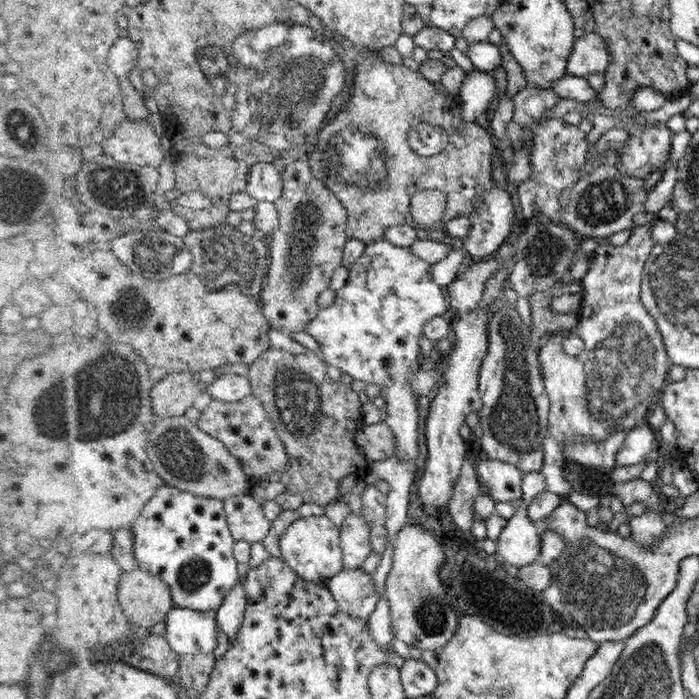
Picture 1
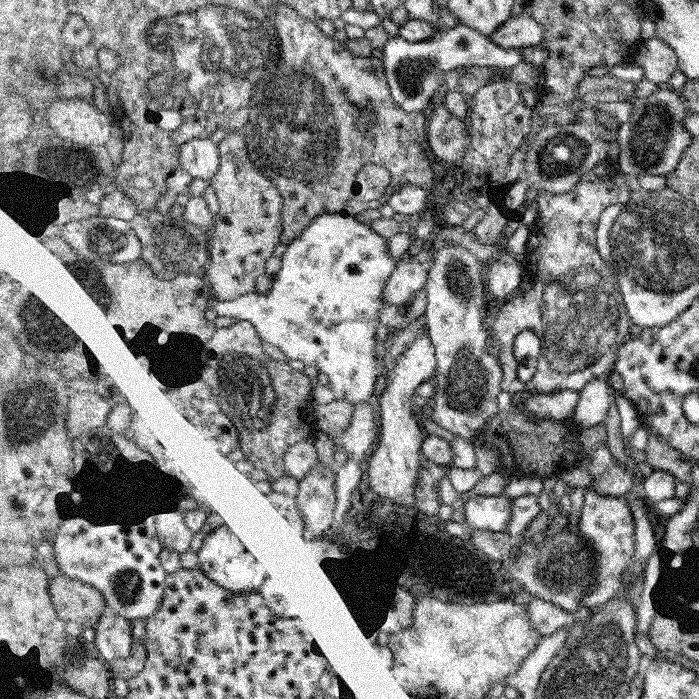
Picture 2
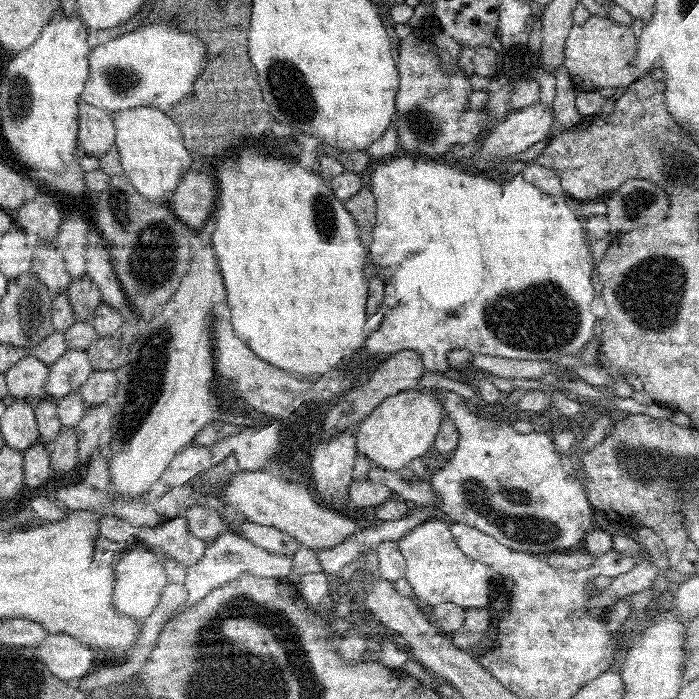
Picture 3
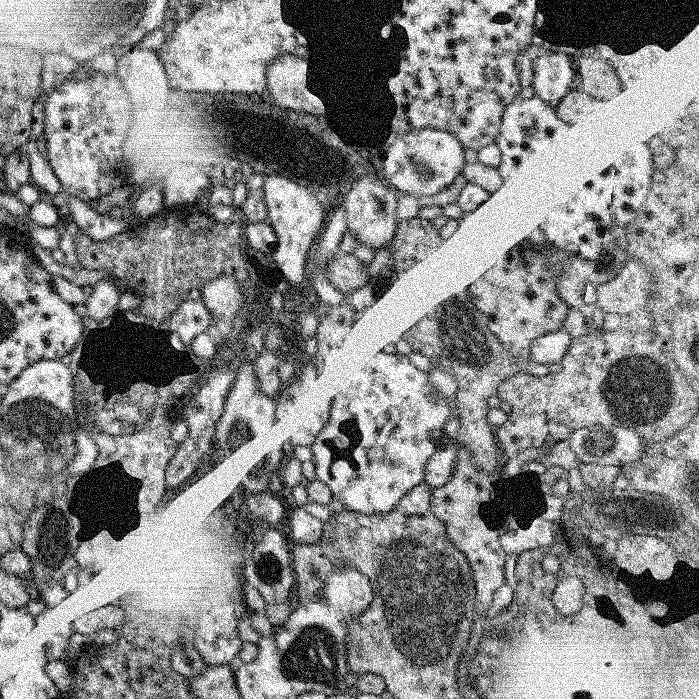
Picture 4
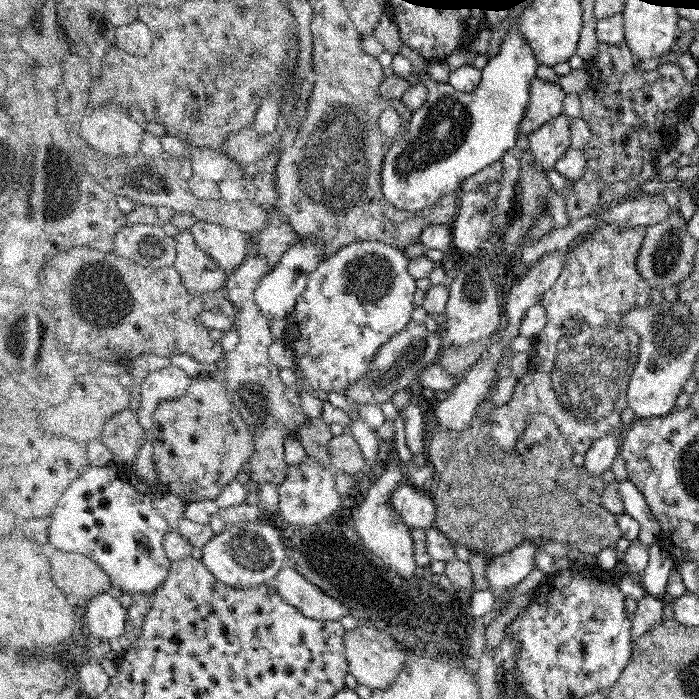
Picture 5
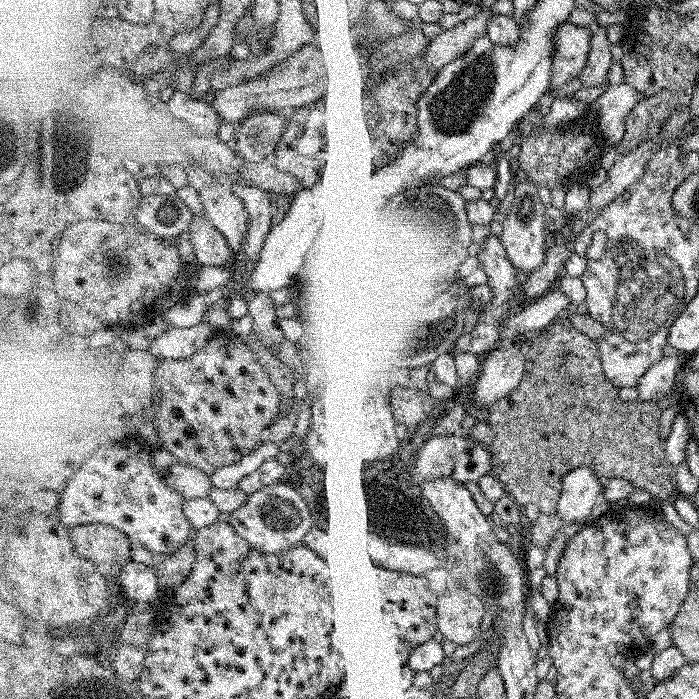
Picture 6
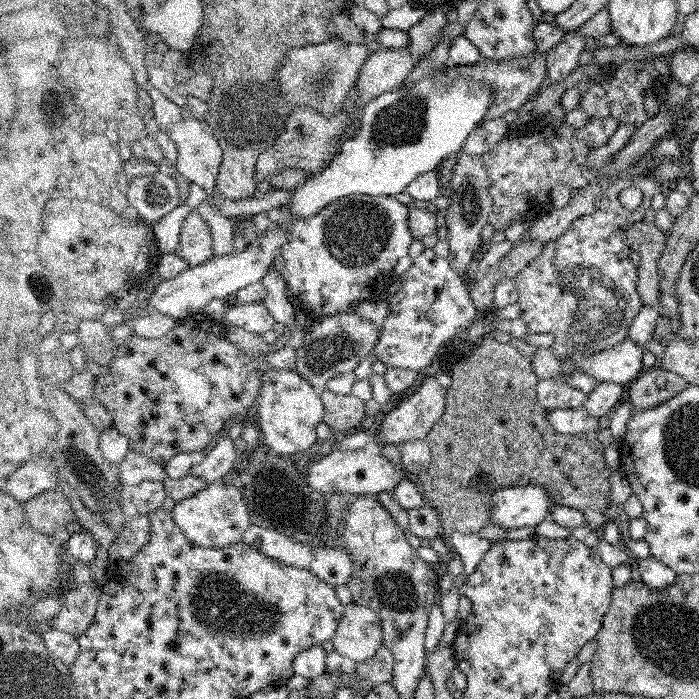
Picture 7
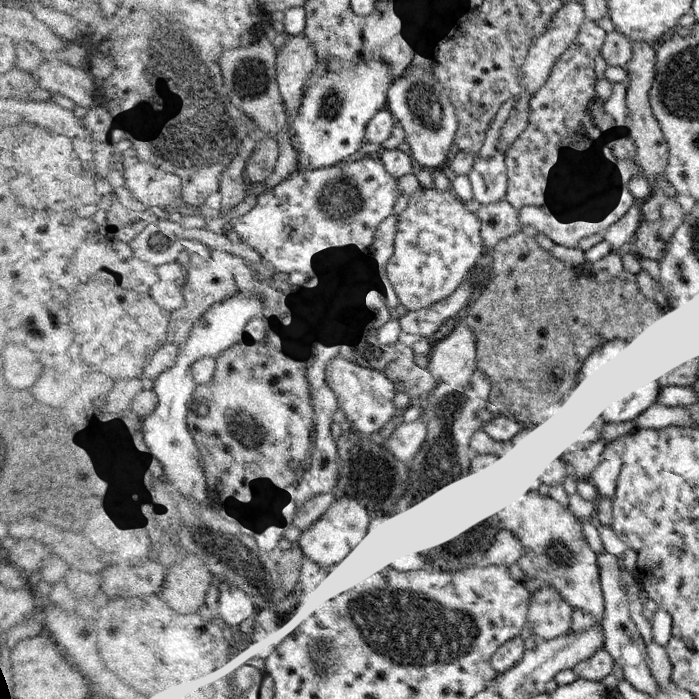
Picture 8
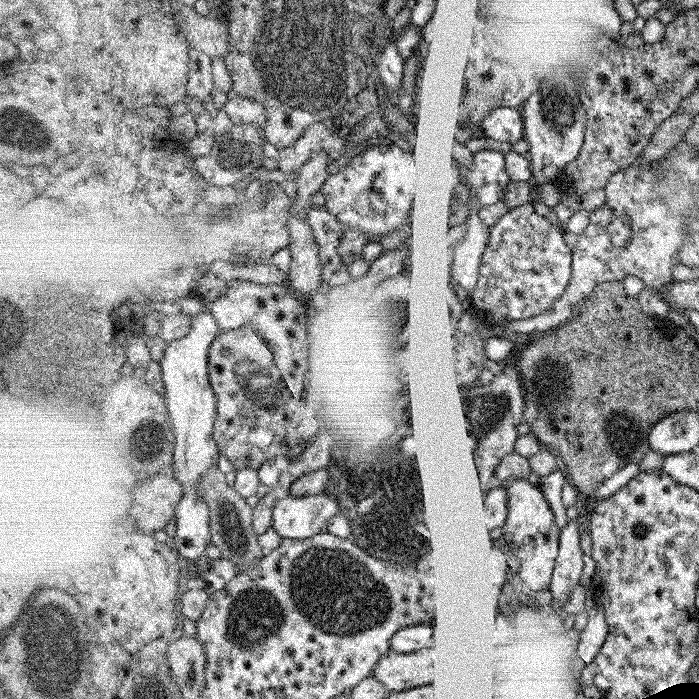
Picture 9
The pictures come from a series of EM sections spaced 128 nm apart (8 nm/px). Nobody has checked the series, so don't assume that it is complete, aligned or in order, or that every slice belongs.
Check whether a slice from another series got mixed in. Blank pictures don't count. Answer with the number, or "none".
3

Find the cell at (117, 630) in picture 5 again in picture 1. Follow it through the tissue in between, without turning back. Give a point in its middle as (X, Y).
(192, 631)

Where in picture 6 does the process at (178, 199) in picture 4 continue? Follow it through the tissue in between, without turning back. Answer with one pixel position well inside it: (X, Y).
(582, 490)

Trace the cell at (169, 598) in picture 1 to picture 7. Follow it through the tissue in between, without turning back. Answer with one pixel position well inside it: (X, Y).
(52, 511)

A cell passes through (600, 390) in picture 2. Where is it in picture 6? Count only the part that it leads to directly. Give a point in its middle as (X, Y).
(657, 383)

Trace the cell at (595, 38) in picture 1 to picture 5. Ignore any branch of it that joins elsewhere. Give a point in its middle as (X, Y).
(547, 99)

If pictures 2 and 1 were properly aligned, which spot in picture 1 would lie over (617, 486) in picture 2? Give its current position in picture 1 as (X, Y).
(662, 521)

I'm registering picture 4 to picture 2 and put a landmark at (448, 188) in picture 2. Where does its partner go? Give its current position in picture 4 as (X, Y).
(266, 532)

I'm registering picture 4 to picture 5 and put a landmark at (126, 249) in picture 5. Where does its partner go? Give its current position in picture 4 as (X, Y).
(616, 437)

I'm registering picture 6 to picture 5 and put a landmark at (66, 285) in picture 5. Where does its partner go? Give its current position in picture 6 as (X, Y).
(79, 254)

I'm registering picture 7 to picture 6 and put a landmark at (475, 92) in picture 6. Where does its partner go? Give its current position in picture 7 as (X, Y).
(430, 105)

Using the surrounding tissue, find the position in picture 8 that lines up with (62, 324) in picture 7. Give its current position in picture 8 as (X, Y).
(123, 405)

